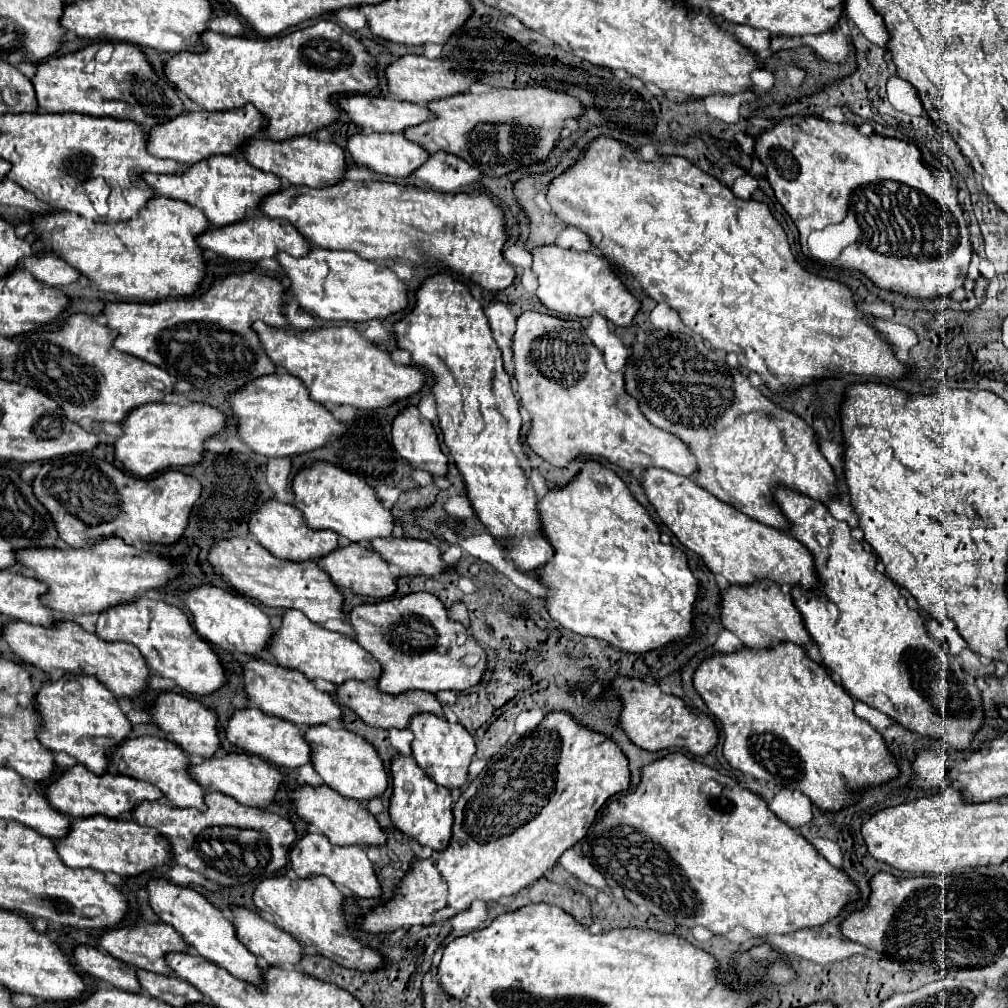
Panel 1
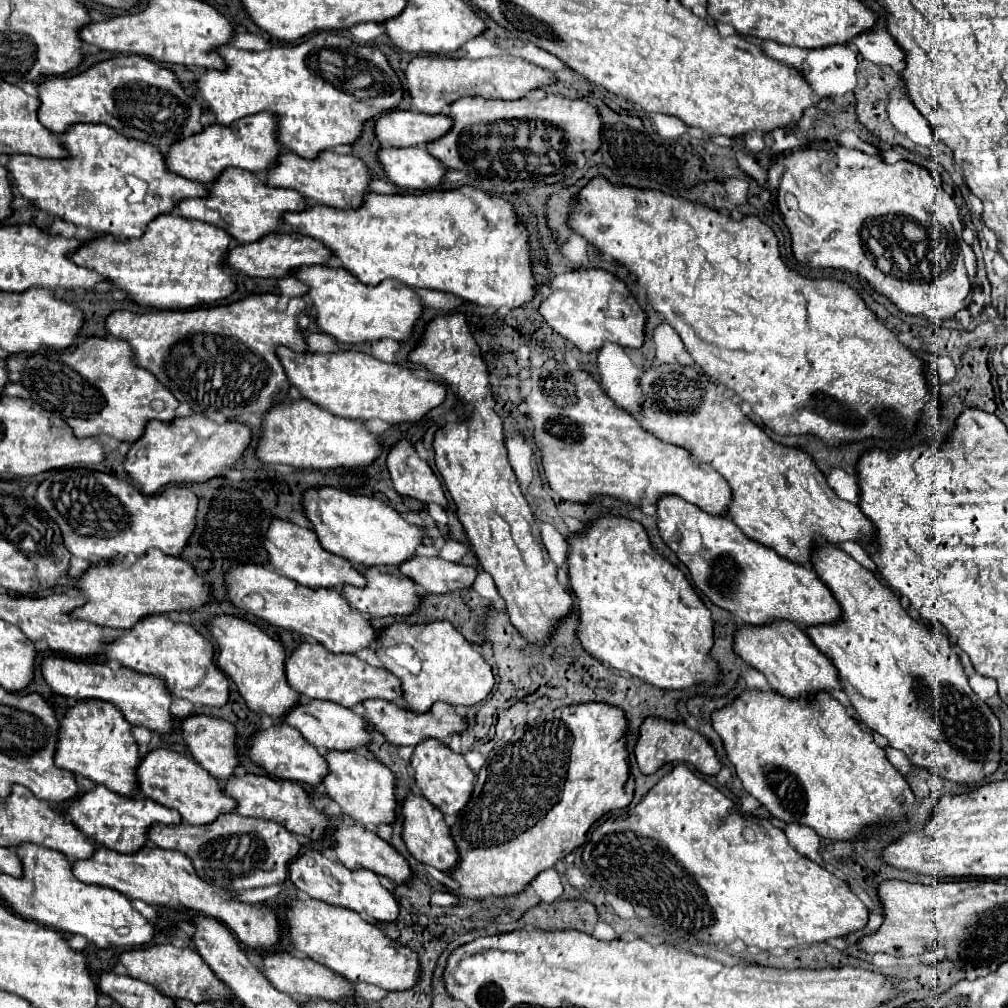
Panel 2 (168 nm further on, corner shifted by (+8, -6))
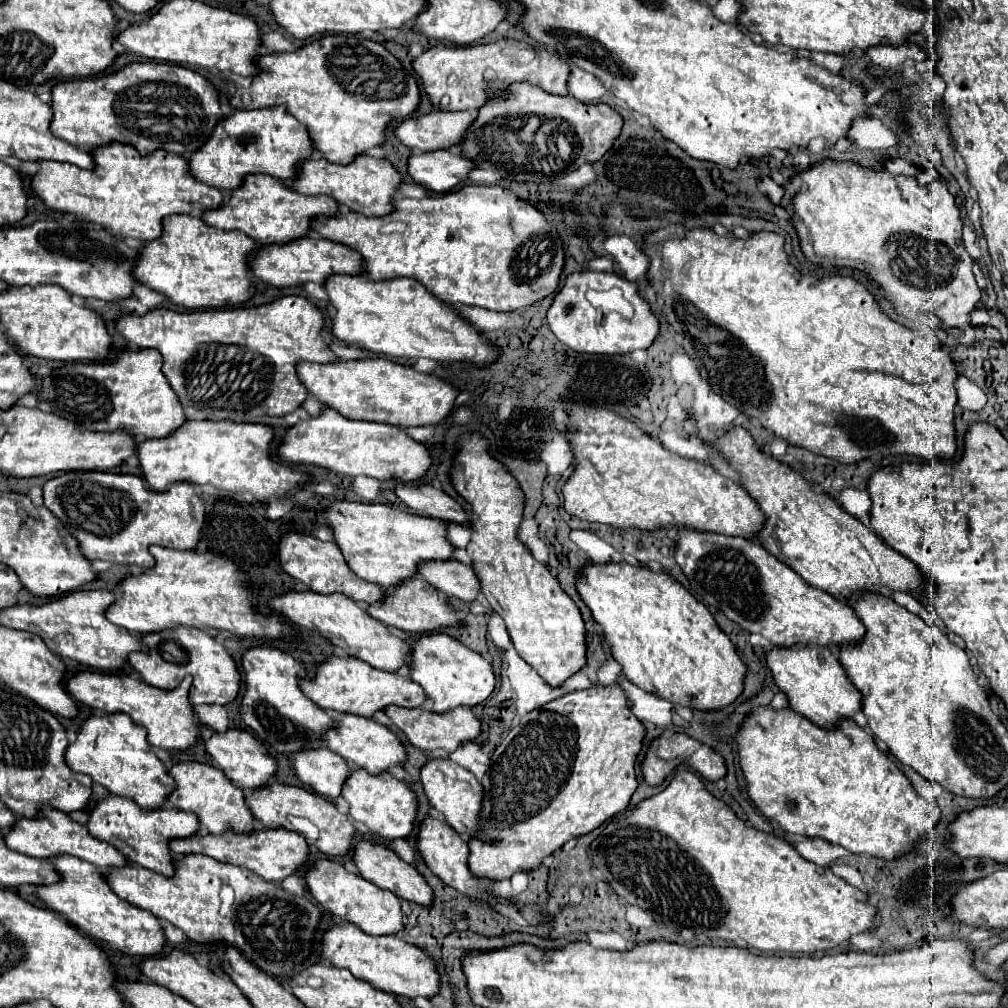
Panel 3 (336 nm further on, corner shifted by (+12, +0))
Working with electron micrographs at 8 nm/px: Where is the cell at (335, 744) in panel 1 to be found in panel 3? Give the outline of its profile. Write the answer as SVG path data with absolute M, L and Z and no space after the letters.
M356 767L350 771L348 779L342 785L342 797L350 805L350 817L362 825L366 825L370 831L380 833L384 839L396 839L396 837L408 837L414 829L414 817L416 817L416 795L414 791L400 779L392 777L388 771L372 775L362 767Z

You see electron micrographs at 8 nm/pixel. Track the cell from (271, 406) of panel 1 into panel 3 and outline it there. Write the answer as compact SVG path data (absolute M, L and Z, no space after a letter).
M322 407L320 415L300 419L294 427L288 427L284 441L278 447L278 457L286 463L316 465L352 477L368 475L380 481L390 477L414 481L420 479L430 467L430 455L426 447L410 439L398 427L376 421L352 421L330 407Z

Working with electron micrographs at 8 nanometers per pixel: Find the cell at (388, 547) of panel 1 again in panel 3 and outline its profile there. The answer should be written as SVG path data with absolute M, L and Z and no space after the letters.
M456 559L422 561L418 569L420 569L418 571L420 577L424 577L438 591L444 591L448 597L474 601L480 591L480 581L474 569Z

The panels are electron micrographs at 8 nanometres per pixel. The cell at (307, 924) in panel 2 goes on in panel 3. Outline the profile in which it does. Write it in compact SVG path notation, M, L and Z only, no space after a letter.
M344 921L344 923L336 923L324 931L322 943L318 945L318 949L320 949L322 959L330 961L334 967L350 969L352 975L368 981L372 987L376 987L380 991L388 991L388 993L402 995L402 997L432 997L438 991L438 971L436 971L434 961L428 957L428 953L424 949L406 943L398 935L368 935L362 929L358 929L354 923Z

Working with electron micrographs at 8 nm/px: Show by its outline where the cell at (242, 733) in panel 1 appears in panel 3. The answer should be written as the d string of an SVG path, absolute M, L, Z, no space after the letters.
M326 747L296 751L290 755L294 775L314 793L334 799L340 795L342 783L350 773L346 761Z

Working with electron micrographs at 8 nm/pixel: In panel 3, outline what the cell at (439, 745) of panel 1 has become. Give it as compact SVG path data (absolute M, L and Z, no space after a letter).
M430 757L420 771L420 781L424 785L424 793L434 809L438 809L446 823L456 829L460 835L476 835L478 831L478 811L482 803L482 785L478 779L460 767L450 757Z

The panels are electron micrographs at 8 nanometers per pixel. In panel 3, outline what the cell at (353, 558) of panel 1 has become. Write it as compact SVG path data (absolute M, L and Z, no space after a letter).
M420 575L404 579L402 583L392 587L390 593L386 593L380 603L366 603L364 609L368 611L370 617L374 617L374 619L378 619L378 621L382 621L386 625L398 627L402 631L414 631L414 633L438 631L442 627L458 625L462 621L458 611L454 611L444 599L440 599L438 591L432 585L428 585Z

